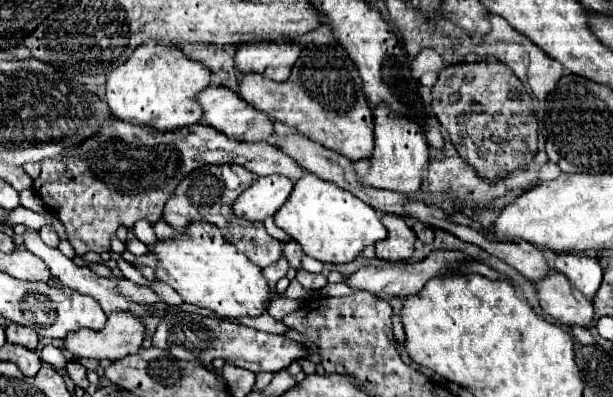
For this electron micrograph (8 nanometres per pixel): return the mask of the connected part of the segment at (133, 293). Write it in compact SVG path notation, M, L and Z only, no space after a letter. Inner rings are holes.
M119 280L119 292L135 302L143 302L143 304L157 304L157 302L165 302L157 292L153 292L149 286L139 286L133 284L129 280Z

